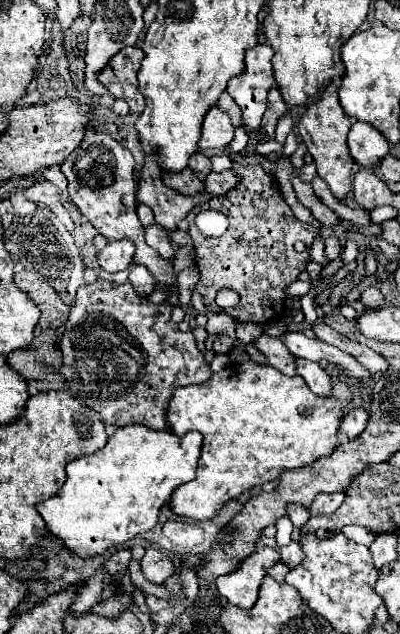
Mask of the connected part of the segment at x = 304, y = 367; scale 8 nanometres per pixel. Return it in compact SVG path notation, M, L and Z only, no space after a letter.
M300 358L300 360L298 360L298 374L304 378L306 386L308 386L316 396L330 396L332 378L326 374L326 370L320 368L320 364Z

